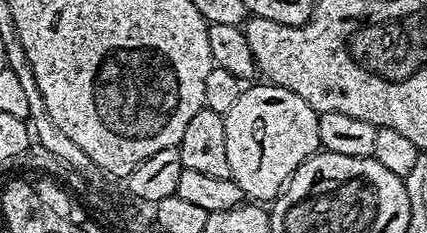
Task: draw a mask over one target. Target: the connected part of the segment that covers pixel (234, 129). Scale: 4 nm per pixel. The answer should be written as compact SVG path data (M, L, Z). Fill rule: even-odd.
M262 81L256 87L240 90L233 109L223 116L225 121L225 154L229 156L231 178L241 185L244 196L251 201L271 201L287 186L288 179L308 157L320 150L319 115L297 93Z

